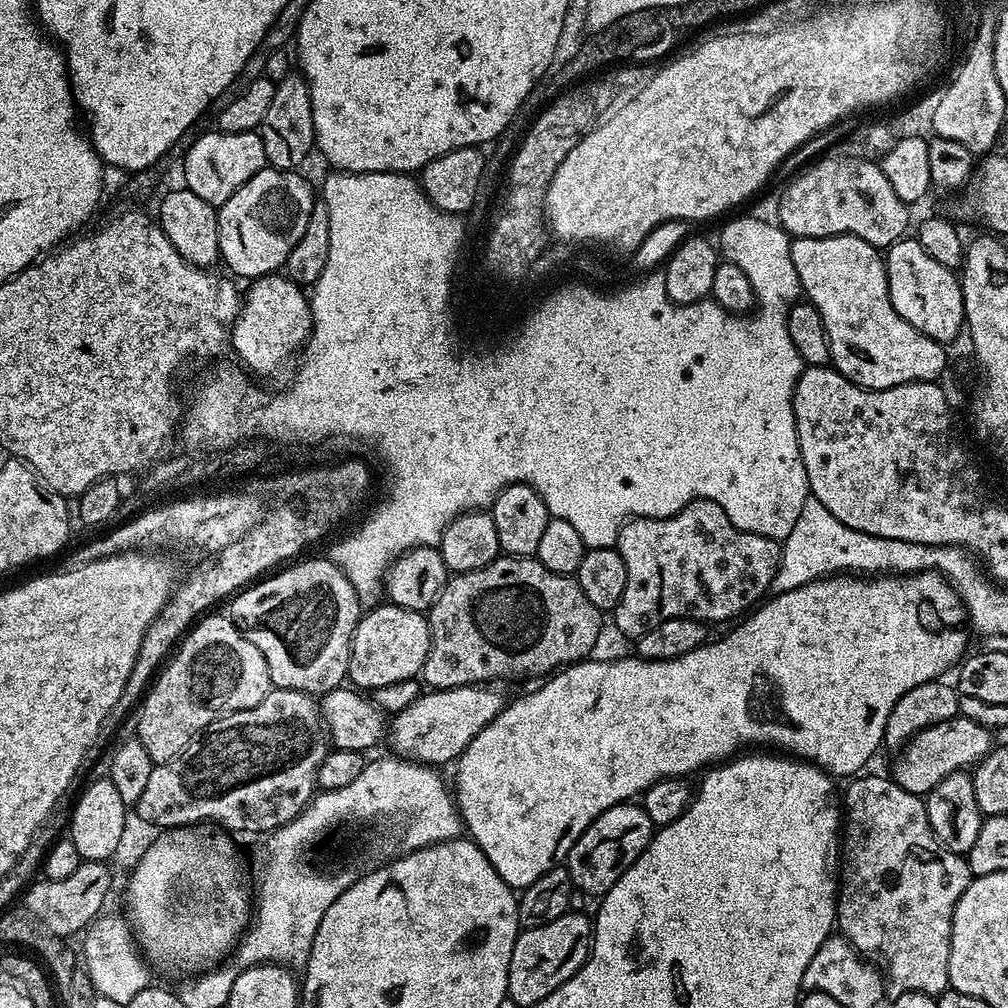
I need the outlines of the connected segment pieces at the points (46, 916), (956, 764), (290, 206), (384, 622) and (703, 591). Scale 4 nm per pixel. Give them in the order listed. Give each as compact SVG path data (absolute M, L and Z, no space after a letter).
M85 860L78 866L78 870L74 870L74 874L66 878L37 879L29 883L23 893L23 907L37 924L56 936L72 938L75 932L83 933L105 911L104 903L107 902L108 891L112 888L112 872L108 867L103 860Z
M959 714L931 724L928 728L921 728L915 735L905 746L904 753L897 758L891 775L898 786L910 790L918 797L934 791L950 774L979 764L994 747L993 733L989 729Z
M265 166L250 182L246 182L224 204L219 205L218 218L218 246L220 260L229 268L227 271L233 277L245 276L245 281L251 282L257 276L271 276L279 273L284 267L286 258L290 258L290 250L298 246L299 239L306 232L306 222L310 222L312 208L317 204L317 197L312 197L312 188L300 177L296 170L285 170Z
M380 602L369 608L372 609L369 612L367 609L361 615L352 635L347 679L357 689L375 690L382 686L390 686L390 682L402 682L419 677L423 673L424 663L430 650L430 626L428 625L427 615L414 610L406 610L391 602Z
M695 500L666 518L628 520L614 547L626 562L626 590L614 616L617 630L629 638L654 630L666 618L689 616L711 622L743 617L771 589L781 550L769 536L738 530L726 510L712 500Z

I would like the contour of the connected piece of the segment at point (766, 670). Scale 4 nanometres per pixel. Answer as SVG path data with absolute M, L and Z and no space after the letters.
M938 572L872 574L867 578L860 574L825 576L822 580L811 580L809 584L803 584L789 592L775 593L771 597L773 600L765 599L755 611L745 615L739 623L732 626L737 628L730 629L721 640L713 639L711 642L700 644L690 654L682 654L678 658L669 660L641 660L639 656L629 654L625 660L585 658L569 664L555 674L549 675L541 683L545 683L541 688L518 697L513 704L512 701L505 703L504 709L476 735L474 742L470 742L470 746L466 746L460 759L455 761L454 795L456 807L460 809L463 827L470 839L484 851L486 858L490 858L494 870L498 870L500 877L512 889L523 890L538 882L542 874L563 865L568 859L568 852L574 846L574 842L578 842L580 835L606 810L635 801L647 788L654 786L654 782L671 776L691 777L691 772L699 773L753 746L767 746L793 758L806 760L809 764L817 764L833 778L855 777L867 769L864 767L867 766L868 759L879 750L880 743L884 740L884 731L888 728L888 719L891 718L892 711L903 701L905 694L914 690L914 686L922 686L931 680L940 680L943 672L950 671L952 667L953 671L965 659L969 651L967 648L970 636L967 627L954 630L956 634L942 636L940 640L936 636L926 636L914 618L914 608L922 596L930 596L932 590L938 590L938 598L940 598L940 592L950 594L951 588L953 588L952 583Z

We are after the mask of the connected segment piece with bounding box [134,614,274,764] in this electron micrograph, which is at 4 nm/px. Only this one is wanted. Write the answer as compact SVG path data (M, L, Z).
M210 615L192 624L174 655L151 681L135 713L135 739L145 747L153 764L174 758L191 740L232 712L258 706L274 687L258 646L250 643L227 615Z

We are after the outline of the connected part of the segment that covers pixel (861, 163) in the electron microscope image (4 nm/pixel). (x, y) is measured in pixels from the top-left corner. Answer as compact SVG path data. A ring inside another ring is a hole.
M832 155L809 163L799 175L787 181L788 189L780 196L780 227L792 238L857 236L881 250L905 239L909 205L904 204L894 186L890 186L879 163L875 159Z

